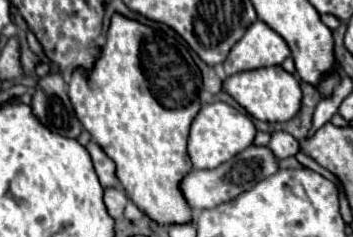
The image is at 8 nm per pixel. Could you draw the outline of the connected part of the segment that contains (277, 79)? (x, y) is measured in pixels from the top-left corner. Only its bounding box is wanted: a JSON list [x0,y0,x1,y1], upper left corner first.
[224,66,302,122]

